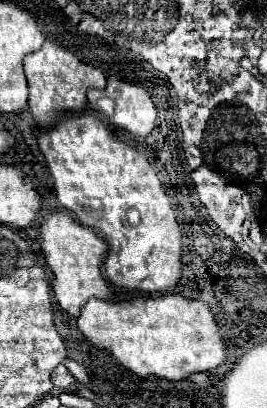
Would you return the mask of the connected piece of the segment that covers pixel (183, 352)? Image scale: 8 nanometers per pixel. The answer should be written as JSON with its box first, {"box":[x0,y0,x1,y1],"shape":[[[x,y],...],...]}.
{"box":[77,295,227,381],"shape":[[[161,295],[155,299],[137,297],[131,301],[115,301],[115,303],[89,299],[77,319],[77,327],[95,347],[109,351],[121,365],[125,365],[139,377],[153,375],[167,381],[181,381],[193,373],[213,371],[227,359],[227,339],[221,335],[209,305],[181,295]]]}

